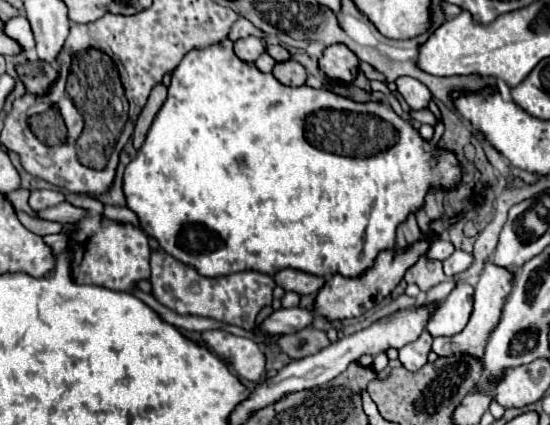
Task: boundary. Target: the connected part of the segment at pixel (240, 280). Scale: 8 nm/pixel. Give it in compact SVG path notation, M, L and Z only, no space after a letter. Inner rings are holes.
M161 247L157 251L151 251L151 295L165 307L173 309L179 315L199 315L199 317L209 317L221 323L231 323L237 325L245 331L253 329L255 317L263 305L269 305L273 299L273 287L275 281L271 275L259 273L259 271L239 271L231 275L221 275L221 277L205 277L197 273L195 267L181 263L179 259L171 257L165 253ZM191 283L199 285L199 291L193 293L189 289Z

